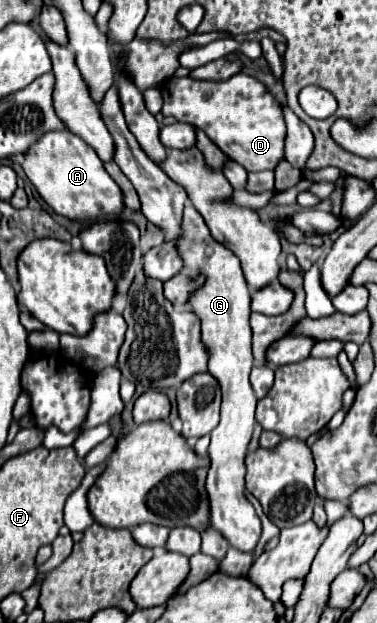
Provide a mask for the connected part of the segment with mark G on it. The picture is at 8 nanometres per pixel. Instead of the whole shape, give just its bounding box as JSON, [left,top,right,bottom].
[176,206,260,552]

